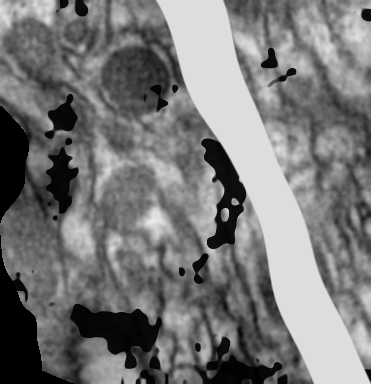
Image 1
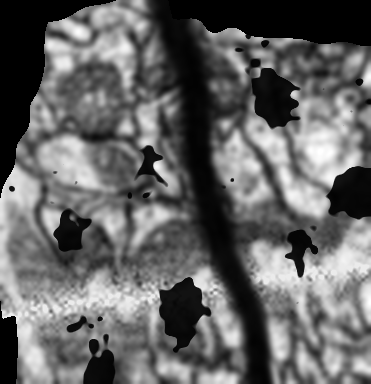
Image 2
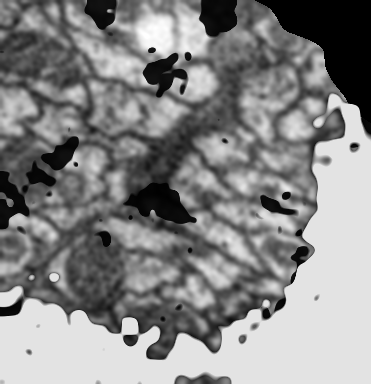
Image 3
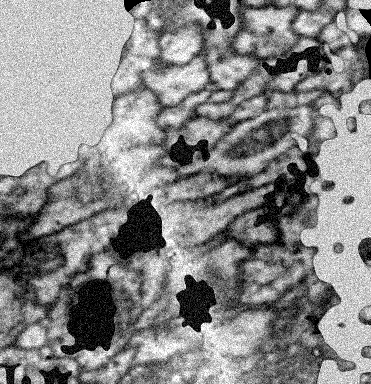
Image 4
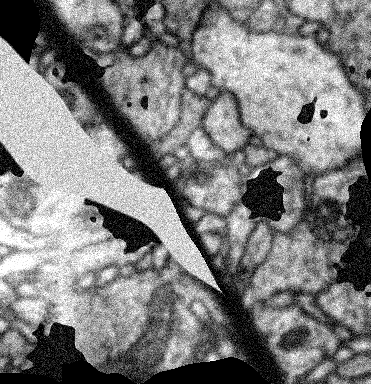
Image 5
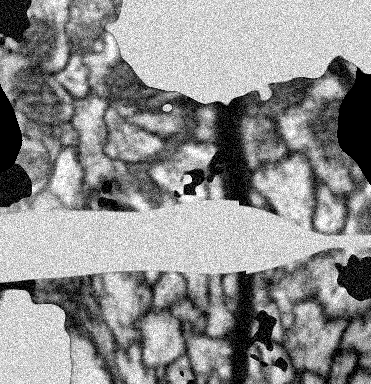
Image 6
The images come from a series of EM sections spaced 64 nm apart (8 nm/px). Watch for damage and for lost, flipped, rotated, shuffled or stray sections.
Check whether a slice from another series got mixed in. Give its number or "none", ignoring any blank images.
5

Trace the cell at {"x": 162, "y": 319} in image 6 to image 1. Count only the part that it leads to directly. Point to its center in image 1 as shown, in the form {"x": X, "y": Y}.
{"x": 179, "y": 318}

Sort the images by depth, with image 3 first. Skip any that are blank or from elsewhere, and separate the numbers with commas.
3, 2, 1, 4, 6

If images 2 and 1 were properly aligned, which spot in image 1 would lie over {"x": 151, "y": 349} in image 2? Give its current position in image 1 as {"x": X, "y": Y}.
{"x": 122, "y": 295}

